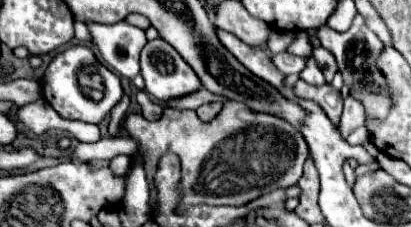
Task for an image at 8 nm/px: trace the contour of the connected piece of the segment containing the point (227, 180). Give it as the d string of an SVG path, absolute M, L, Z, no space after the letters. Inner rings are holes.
M238 101L224 103L224 109L216 119L210 123L202 123L194 111L178 111L178 109L164 109L162 119L148 121L142 115L128 115L124 129L130 137L140 141L144 149L144 167L152 185L152 207L156 207L156 191L154 191L154 173L160 155L176 153L182 161L182 187L184 187L184 205L246 205L248 201L266 195L274 189L286 189L298 183L302 177L304 161L308 159L308 145L298 127L290 125L288 121L268 115L256 113L248 109L248 105L240 105Z

